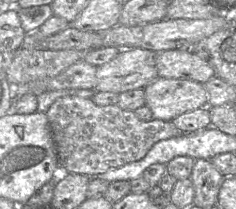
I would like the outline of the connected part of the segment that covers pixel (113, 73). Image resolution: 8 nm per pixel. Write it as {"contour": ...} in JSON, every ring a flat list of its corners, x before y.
{"contour":[[143,48,119,50,117,56,112,60,97,66,95,91,107,91,119,94,128,90,144,89,149,83,159,77,156,68,155,52]]}

